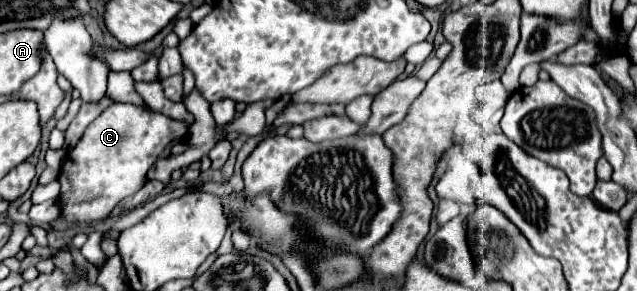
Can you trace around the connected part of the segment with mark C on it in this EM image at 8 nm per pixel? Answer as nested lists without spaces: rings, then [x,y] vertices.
[[[113,103],[107,107],[85,131],[81,141],[75,149],[67,153],[67,159],[61,169],[61,213],[69,221],[101,221],[105,219],[111,209],[123,199],[133,195],[143,187],[143,181],[147,177],[147,171],[153,167],[153,163],[161,157],[165,157],[167,149],[175,143],[175,139],[181,135],[181,141],[189,133],[189,123],[181,119],[171,119],[159,111],[153,111],[149,107],[139,107],[131,103]]]

